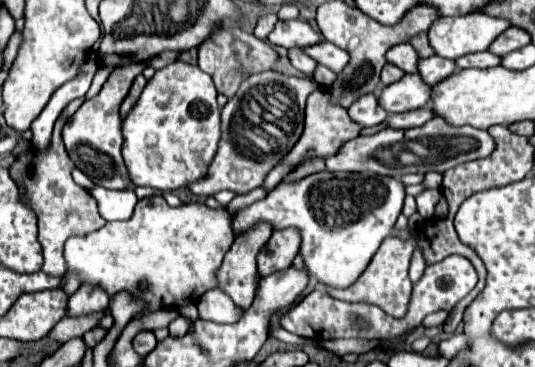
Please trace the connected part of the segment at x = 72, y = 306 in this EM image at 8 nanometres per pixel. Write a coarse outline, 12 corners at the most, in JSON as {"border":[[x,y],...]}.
{"border":[[81,284],[69,298],[67,316],[105,310],[103,288]]}

